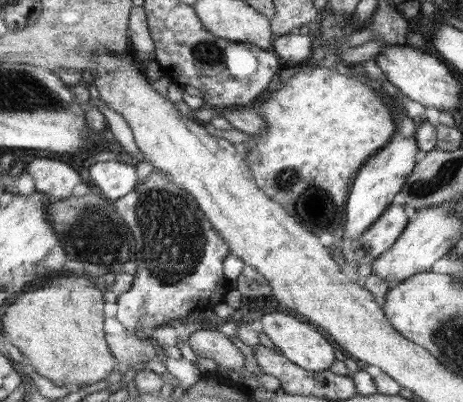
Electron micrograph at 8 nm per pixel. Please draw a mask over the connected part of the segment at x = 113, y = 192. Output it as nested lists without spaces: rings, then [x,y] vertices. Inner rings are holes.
[[[105,161],[95,163],[89,167],[89,179],[97,187],[97,192],[108,200],[115,202],[116,199],[131,193],[138,186],[136,166],[125,164],[118,161]]]

